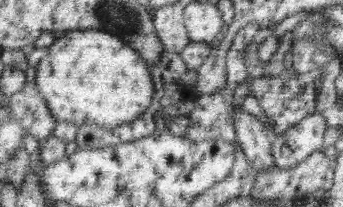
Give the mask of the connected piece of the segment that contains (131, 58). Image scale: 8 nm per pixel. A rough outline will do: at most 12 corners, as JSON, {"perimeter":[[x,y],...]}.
{"perimeter":[[99,30],[59,34],[32,81],[56,122],[113,128],[151,105],[149,63]]}

